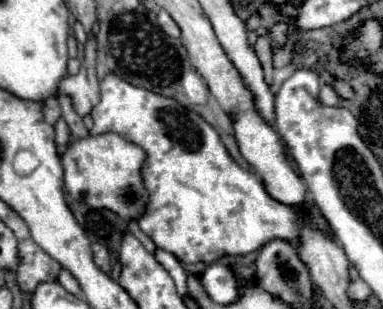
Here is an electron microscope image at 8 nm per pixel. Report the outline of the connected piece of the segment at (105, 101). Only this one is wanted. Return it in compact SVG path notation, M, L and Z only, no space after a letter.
M108 74L100 82L102 100L92 108L94 128L88 132L90 136L116 132L128 142L142 146L148 154L144 164L144 184L150 192L150 202L146 214L140 218L140 228L146 232L156 246L174 254L180 262L204 262L212 264L222 256L240 256L250 254L264 246L268 240L296 240L300 234L300 216L294 208L284 206L268 196L260 176L250 170L240 168L226 146L220 142L218 132L196 112L186 110L172 98L164 98L160 94L148 92L144 88L132 86L116 74Z

